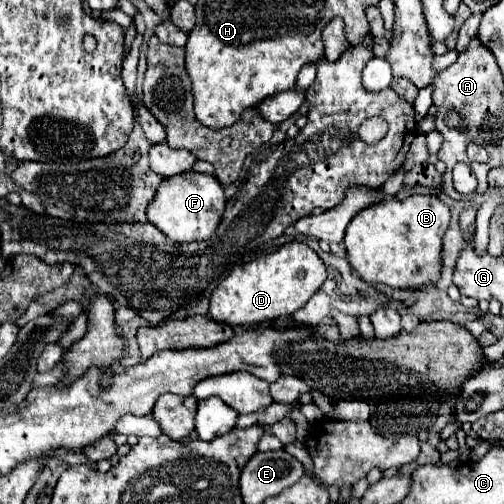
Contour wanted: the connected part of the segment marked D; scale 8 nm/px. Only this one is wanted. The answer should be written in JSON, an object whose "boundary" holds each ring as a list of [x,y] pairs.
{"boundary":[[[285,243],[275,253],[259,255],[243,267],[235,267],[211,293],[209,317],[227,325],[255,325],[289,317],[313,297],[325,279],[327,267],[309,245]]]}

